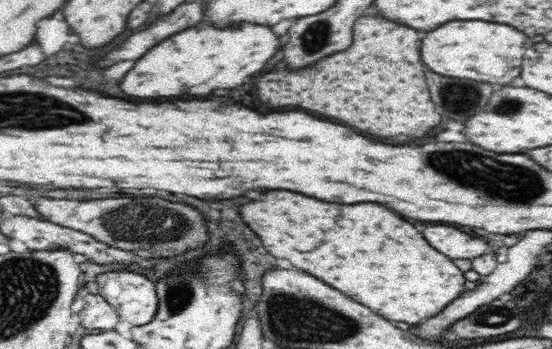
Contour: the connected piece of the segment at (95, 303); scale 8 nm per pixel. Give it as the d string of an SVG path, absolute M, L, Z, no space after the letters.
M91 292L83 296L84 306L79 313L81 324L87 329L111 330L120 320L114 307L101 294Z

